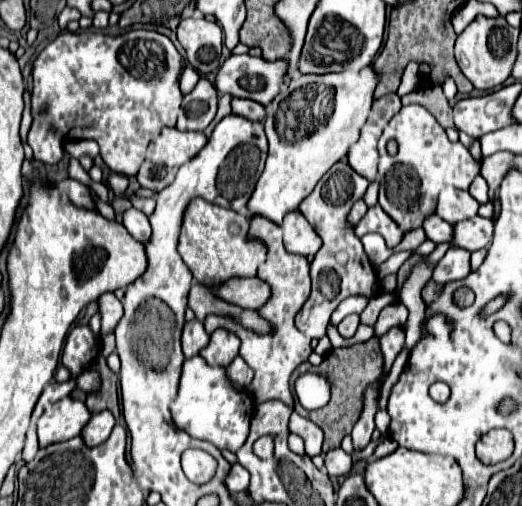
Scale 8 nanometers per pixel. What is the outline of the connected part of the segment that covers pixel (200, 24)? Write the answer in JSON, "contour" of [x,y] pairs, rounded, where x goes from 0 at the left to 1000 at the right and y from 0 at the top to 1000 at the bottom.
{"contour":[[[393,36],[347,40],[347,47],[339,55],[339,79],[347,83],[362,123],[374,123],[374,119],[381,123],[381,115],[385,115],[385,123],[400,123],[393,115],[400,115],[408,107],[408,119],[404,119],[408,126],[370,130],[381,146],[400,150],[400,146],[420,138],[420,130],[423,130],[420,111],[427,99],[427,63],[423,63],[423,51],[416,43],[400,43]]]}

